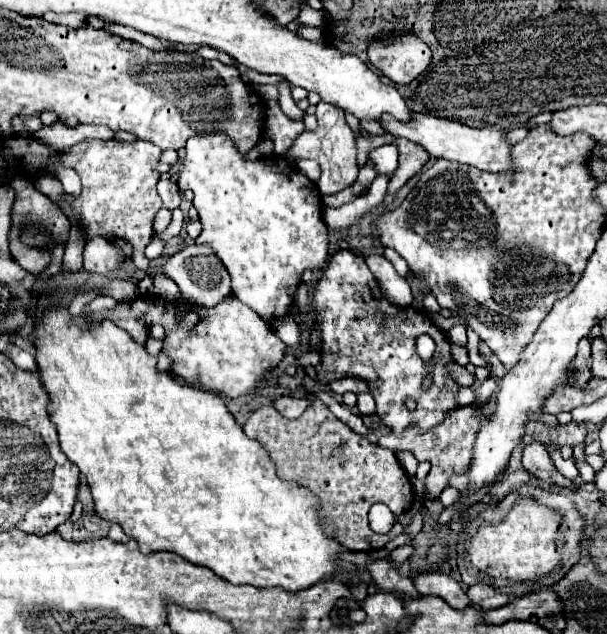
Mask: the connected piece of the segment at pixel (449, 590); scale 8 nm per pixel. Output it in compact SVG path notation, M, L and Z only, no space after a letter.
M437 571L419 573L419 577L415 577L413 583L421 595L437 595L445 599L453 609L465 609L469 605L465 591L451 575L437 573Z

